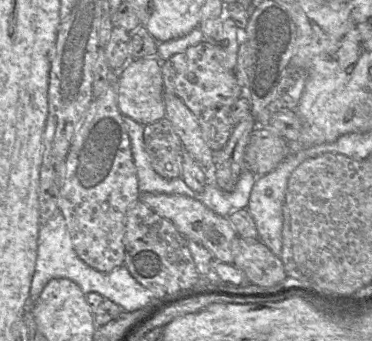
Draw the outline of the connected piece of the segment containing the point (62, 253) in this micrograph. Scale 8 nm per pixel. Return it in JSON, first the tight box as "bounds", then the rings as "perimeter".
{"bounds":[29,210,154,312],"perimeter":[[[56,210],[52,218],[40,226],[36,265],[29,291],[29,301],[35,302],[46,284],[55,278],[69,279],[75,282],[85,295],[96,292],[127,312],[142,309],[154,299],[153,294],[130,274],[125,265],[121,265],[109,273],[102,273],[81,260],[74,250],[65,218],[60,210]]]}

